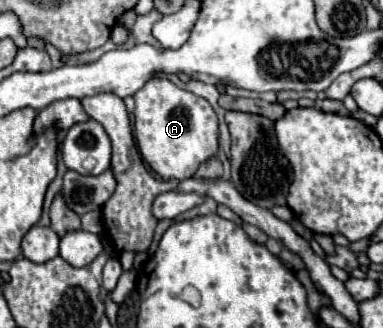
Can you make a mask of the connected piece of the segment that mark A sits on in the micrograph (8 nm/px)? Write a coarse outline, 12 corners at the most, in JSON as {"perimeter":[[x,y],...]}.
{"perimeter":[[151,78],[135,140],[163,180],[191,178],[219,150],[205,98]]}

